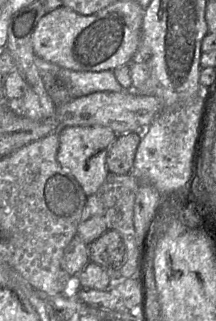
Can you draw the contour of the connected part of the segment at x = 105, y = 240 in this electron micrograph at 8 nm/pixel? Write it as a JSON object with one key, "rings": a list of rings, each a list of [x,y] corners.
{"rings":[[[108,229],[99,238],[88,244],[91,262],[97,263],[107,271],[117,271],[125,263],[125,244],[120,234]]]}

